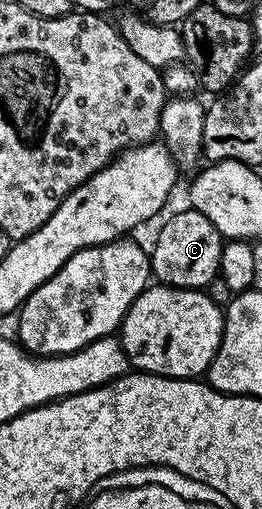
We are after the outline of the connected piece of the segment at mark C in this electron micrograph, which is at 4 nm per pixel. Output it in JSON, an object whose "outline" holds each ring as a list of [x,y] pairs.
{"outline":[[[193,208],[186,209],[177,211],[160,228],[155,247],[149,250],[151,272],[154,281],[164,286],[175,286],[178,290],[203,290],[219,277],[225,239],[204,214]]]}

